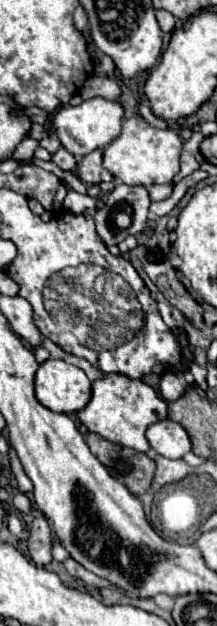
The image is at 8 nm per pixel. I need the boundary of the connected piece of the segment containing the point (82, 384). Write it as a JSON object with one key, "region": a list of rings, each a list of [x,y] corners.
{"region":[[[47,359],[35,375],[37,399],[57,413],[79,413],[91,399],[91,381],[85,371],[61,361]]]}

